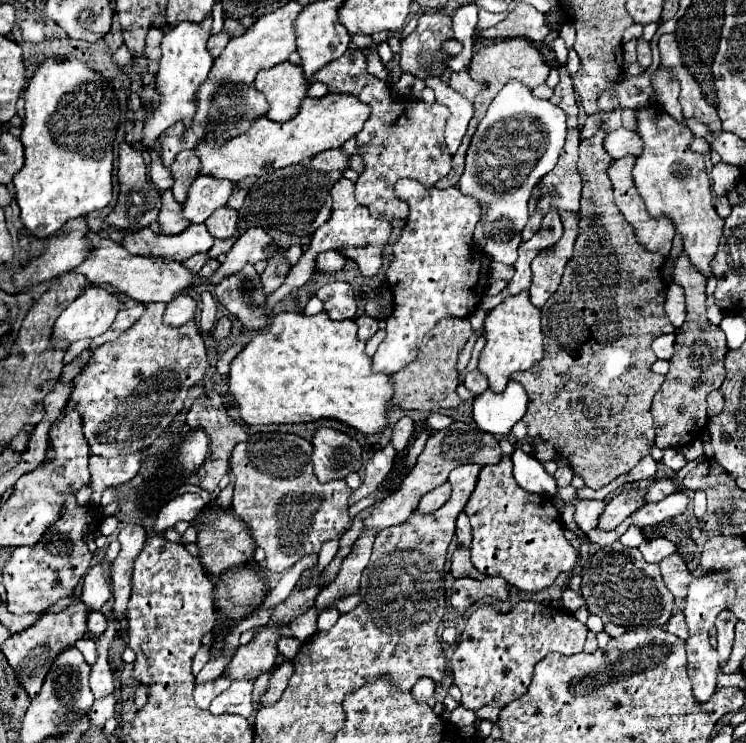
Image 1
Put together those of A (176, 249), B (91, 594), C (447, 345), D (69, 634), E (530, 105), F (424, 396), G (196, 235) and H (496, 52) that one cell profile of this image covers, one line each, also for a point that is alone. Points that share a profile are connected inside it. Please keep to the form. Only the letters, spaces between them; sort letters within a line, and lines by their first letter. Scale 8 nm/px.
A G
B
C F
D
E
H

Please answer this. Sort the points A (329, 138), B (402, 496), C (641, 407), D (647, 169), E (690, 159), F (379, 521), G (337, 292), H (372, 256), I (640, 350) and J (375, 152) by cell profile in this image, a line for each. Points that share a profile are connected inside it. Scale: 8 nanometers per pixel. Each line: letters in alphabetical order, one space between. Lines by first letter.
A
B F
C I
D E
G
H
J

